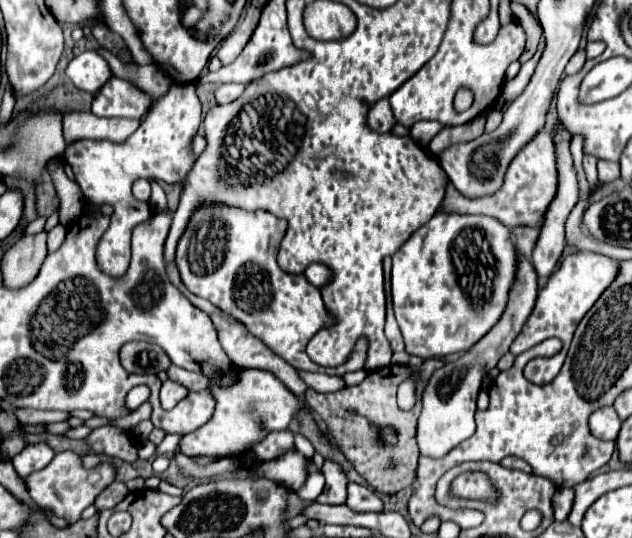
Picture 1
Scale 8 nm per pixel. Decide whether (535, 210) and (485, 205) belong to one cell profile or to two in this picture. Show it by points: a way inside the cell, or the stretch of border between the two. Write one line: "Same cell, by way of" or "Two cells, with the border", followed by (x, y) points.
Same cell, by way of (510, 204)

